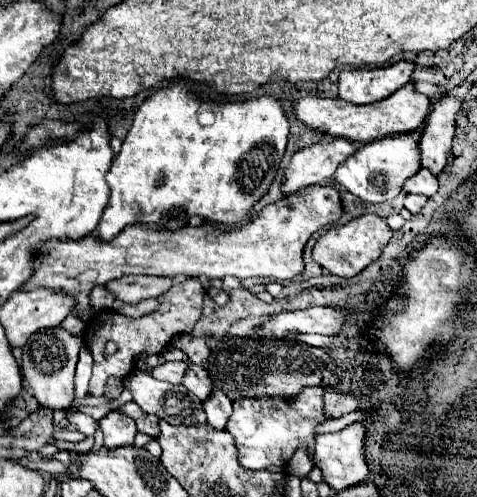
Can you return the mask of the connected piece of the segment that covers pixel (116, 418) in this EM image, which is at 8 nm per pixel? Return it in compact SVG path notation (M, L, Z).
M112 410L100 420L100 428L104 432L104 446L106 448L120 448L124 444L134 444L136 424L130 416Z

